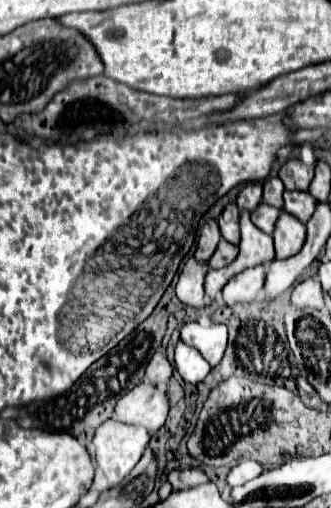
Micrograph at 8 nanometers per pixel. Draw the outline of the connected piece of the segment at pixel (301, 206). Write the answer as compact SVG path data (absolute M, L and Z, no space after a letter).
M285 192L283 194L285 206L283 210L293 214L295 218L299 218L301 222L307 222L311 218L311 214L315 212L315 198L309 192Z

